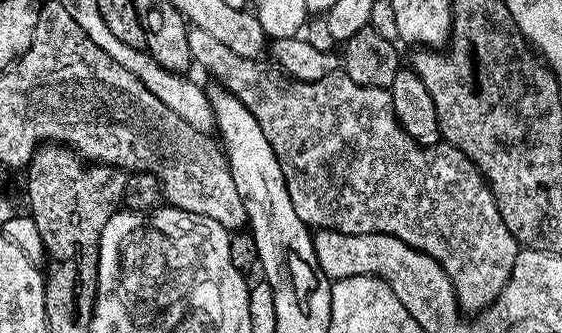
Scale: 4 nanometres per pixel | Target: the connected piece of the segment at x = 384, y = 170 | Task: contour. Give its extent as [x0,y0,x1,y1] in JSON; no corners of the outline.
[187,27,520,315]

